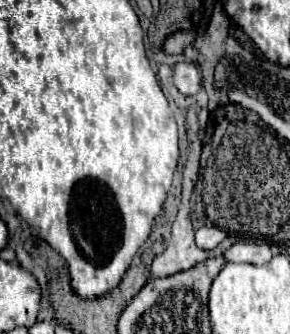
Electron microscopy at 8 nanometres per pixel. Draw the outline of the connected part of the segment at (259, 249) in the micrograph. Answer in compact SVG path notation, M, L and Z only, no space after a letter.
M237 242L225 254L225 262L247 262L247 264L265 264L271 260L269 244L247 244Z

